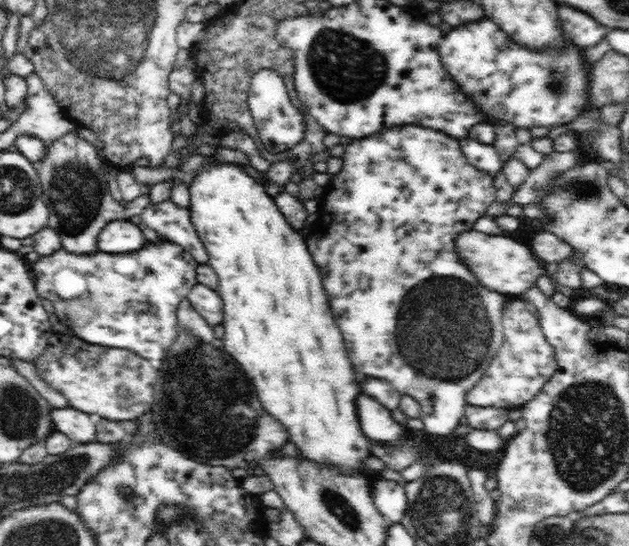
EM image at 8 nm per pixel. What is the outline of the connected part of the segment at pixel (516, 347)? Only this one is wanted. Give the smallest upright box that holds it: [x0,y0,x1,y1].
[465,300,556,409]

